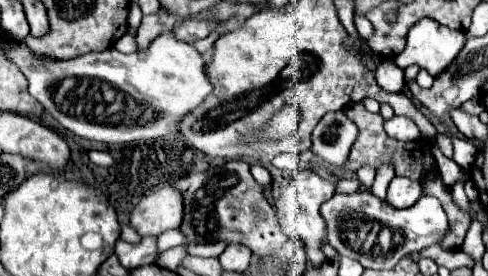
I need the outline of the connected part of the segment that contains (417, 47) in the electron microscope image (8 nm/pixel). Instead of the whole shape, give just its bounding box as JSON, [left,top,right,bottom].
[394,18,464,76]

